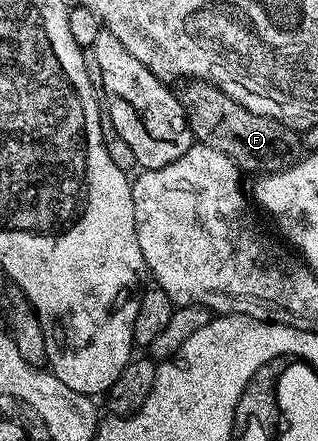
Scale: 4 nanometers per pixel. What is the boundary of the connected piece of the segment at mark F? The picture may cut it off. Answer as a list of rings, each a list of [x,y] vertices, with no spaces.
[[[189,81],[186,84],[185,92],[180,92],[179,98],[185,110],[185,120],[193,130],[196,142],[219,149],[219,153],[234,160],[237,166],[246,172],[281,171],[297,162],[299,135],[294,128],[271,117],[251,113],[251,109],[239,105],[239,101],[227,97],[227,93],[223,93],[211,83]]]

